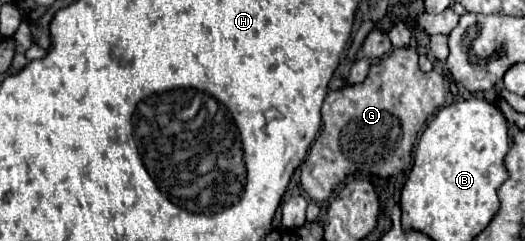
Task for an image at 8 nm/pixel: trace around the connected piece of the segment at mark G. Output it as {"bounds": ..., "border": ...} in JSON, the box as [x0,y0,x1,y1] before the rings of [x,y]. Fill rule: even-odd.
{"bounds":[300,47,446,201],"border":[[[412,47],[394,49],[386,57],[378,59],[370,67],[370,75],[364,83],[348,85],[338,91],[330,91],[324,99],[322,107],[322,131],[320,139],[316,139],[310,147],[310,153],[300,165],[300,185],[314,201],[326,201],[334,189],[348,177],[348,173],[364,171],[380,177],[396,175],[404,171],[412,161],[412,145],[418,137],[418,131],[426,123],[426,119],[444,105],[446,87],[444,77],[436,71],[424,73],[418,69],[418,53]]]}

